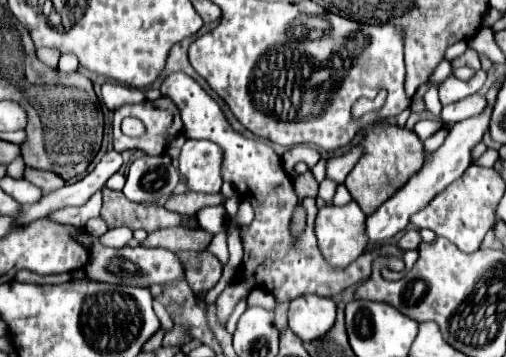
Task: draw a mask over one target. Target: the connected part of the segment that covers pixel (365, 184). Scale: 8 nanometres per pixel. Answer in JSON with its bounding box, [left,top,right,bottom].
[344,121,426,215]

